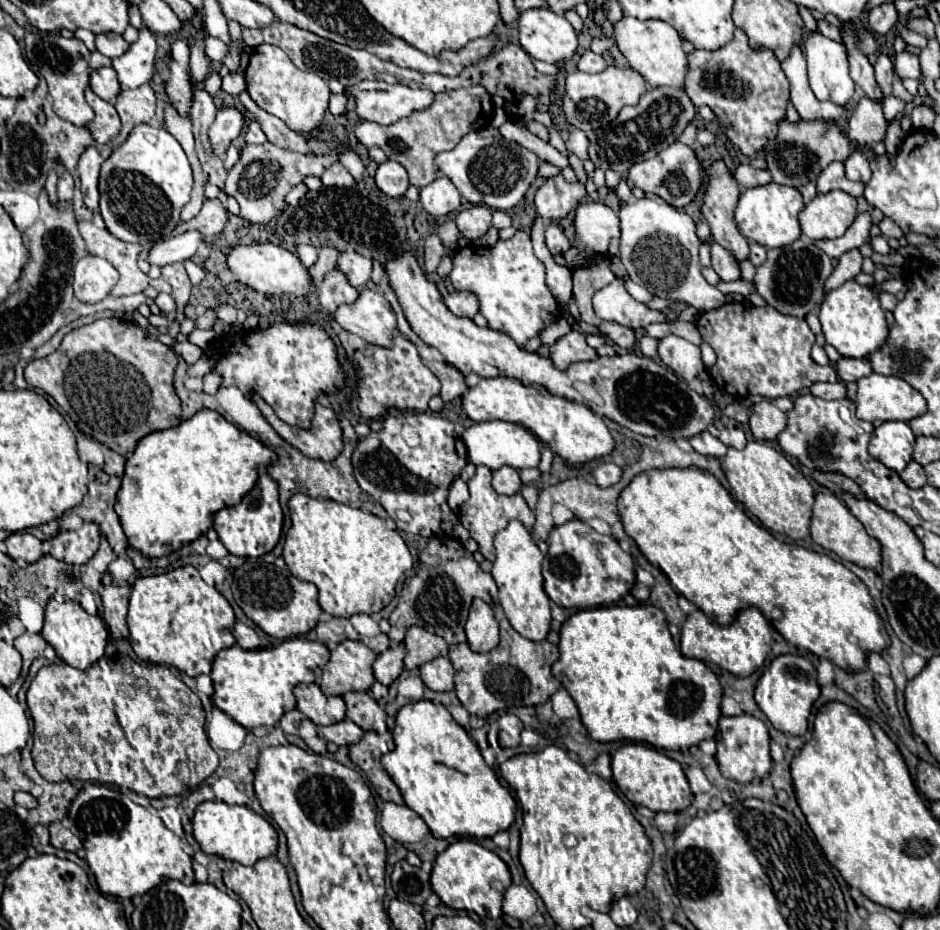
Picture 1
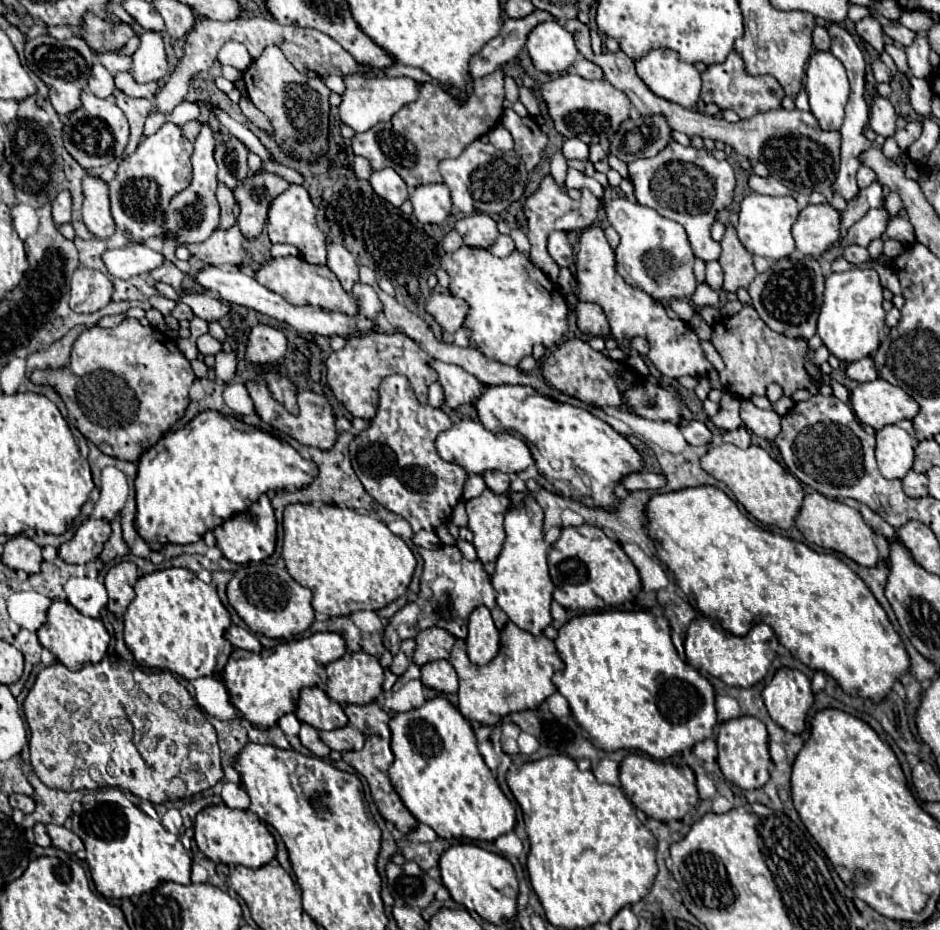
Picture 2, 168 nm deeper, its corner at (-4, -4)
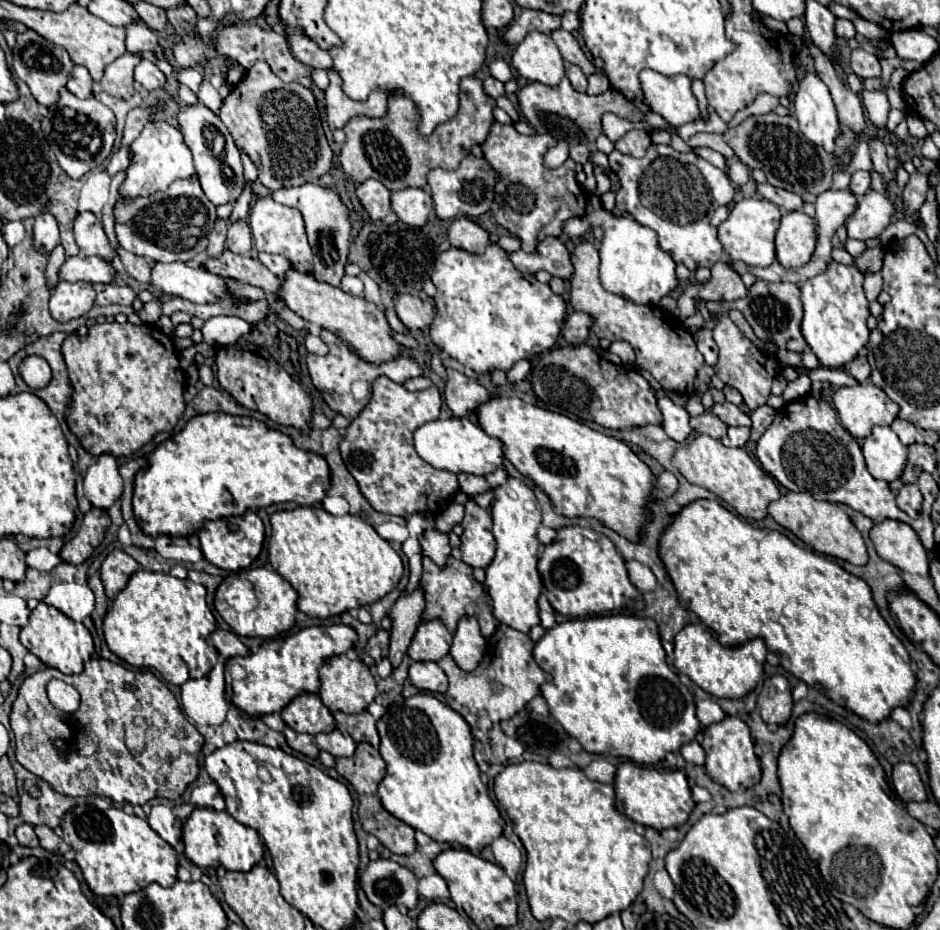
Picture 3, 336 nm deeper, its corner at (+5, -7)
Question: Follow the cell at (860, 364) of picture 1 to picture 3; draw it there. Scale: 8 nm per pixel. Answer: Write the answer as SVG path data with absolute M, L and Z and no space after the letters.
M856 357L850 365L848 365L848 373L858 381L858 383L866 383L870 377L870 365L866 361L866 357Z

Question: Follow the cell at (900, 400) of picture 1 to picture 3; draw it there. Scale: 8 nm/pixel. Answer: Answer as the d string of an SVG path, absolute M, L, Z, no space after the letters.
M872 383L836 389L834 407L840 423L856 439L866 439L874 425L892 425L898 417L898 405Z

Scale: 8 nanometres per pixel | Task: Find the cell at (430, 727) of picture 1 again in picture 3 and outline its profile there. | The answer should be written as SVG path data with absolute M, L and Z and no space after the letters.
M416 693L390 709L376 727L380 733L380 755L386 761L386 775L380 781L378 797L386 811L438 843L460 843L470 851L482 851L502 835L502 817L480 779L480 769L472 755L472 733L462 715L428 693Z

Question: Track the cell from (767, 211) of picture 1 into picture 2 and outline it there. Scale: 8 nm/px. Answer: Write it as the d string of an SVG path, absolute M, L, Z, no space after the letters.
M751 192L749 196L743 198L741 210L739 210L739 220L737 220L737 236L741 244L753 254L753 256L763 256L767 260L779 260L789 256L795 250L795 240L791 238L791 226L799 214L797 202L791 196L765 196L765 194L755 194Z

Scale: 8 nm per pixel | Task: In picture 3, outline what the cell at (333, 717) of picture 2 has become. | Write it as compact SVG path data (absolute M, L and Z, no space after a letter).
M300 693L290 705L284 707L282 719L294 731L308 735L330 733L336 729L332 713L314 693Z

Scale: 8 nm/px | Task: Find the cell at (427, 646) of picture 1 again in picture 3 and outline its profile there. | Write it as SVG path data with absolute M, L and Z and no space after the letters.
M440 621L422 623L408 647L408 657L412 661L438 661L450 651L450 645L452 635Z

